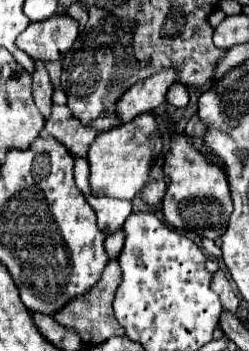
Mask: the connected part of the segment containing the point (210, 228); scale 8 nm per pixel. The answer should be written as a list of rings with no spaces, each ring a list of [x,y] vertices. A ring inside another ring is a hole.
[[[172,134],[170,152],[166,154],[166,160],[164,160],[164,172],[168,180],[168,190],[162,200],[166,222],[176,230],[196,232],[210,240],[220,238],[232,214],[232,198],[228,190],[228,180],[222,168],[208,162],[194,146],[190,146],[188,136]]]

